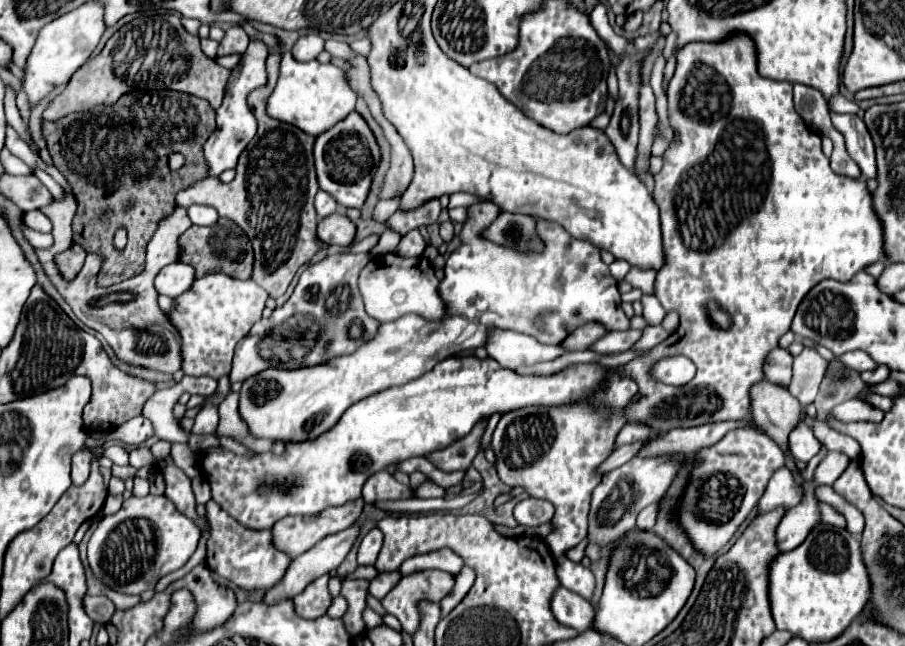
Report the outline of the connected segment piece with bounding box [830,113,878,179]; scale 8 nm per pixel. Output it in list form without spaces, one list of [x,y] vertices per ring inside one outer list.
[[[830,113],[830,117],[832,117],[832,125],[844,135],[846,149],[850,157],[858,163],[862,177],[876,179],[878,169],[876,169],[876,157],[874,157],[874,143],[870,139],[870,133],[864,121],[858,119],[856,115],[842,115],[842,113]]]

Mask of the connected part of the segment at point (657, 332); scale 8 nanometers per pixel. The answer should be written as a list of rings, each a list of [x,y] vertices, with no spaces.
[[[662,325],[658,327],[648,327],[644,329],[644,335],[638,339],[638,343],[634,343],[632,351],[648,351],[650,347],[654,347],[658,341],[664,341],[670,333],[662,329]]]

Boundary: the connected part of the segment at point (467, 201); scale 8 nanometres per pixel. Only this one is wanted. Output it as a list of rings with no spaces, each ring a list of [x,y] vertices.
[[[454,193],[454,195],[450,195],[450,205],[448,205],[448,209],[452,209],[452,207],[468,207],[468,205],[472,205],[472,203],[476,203],[476,201],[480,201],[480,199],[474,197],[474,195]]]

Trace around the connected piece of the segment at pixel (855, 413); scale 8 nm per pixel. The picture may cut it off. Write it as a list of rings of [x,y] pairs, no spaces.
[[[850,399],[844,405],[836,405],[830,413],[844,423],[848,423],[848,421],[882,421],[884,419],[884,411],[872,407],[870,403],[866,403],[862,399]]]

